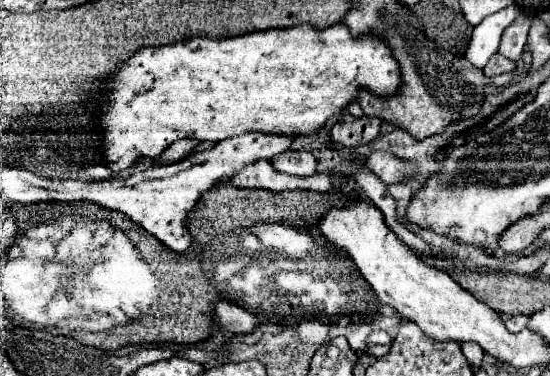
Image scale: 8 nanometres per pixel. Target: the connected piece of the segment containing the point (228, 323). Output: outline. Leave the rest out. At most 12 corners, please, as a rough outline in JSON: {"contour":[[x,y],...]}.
{"contour":[[230,301],[216,303],[220,329],[250,333],[256,315]]}

